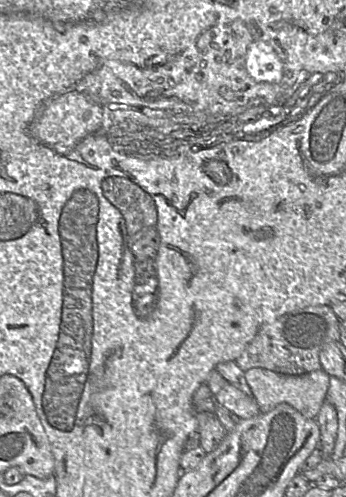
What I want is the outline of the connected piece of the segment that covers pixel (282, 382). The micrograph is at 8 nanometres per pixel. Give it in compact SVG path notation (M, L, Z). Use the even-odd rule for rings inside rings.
M253 368L244 372L251 396L256 400L260 413L267 413L281 403L286 403L305 418L315 419L325 401L330 376L321 370L300 376L278 374L266 369Z

